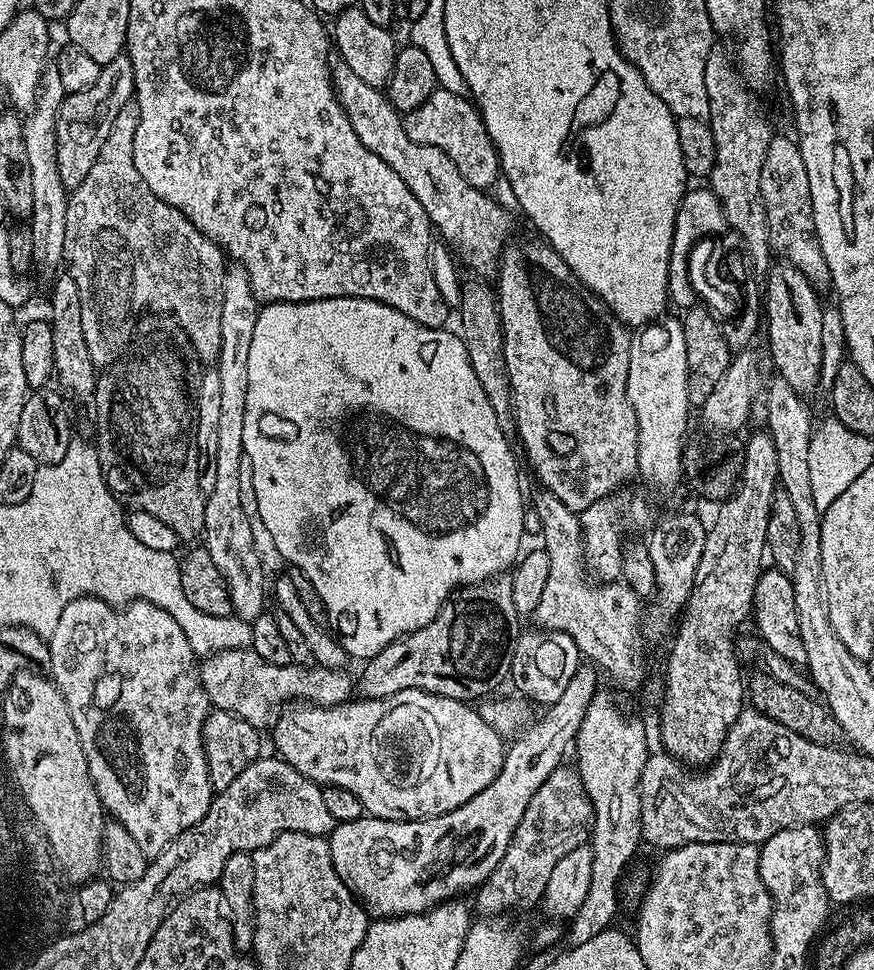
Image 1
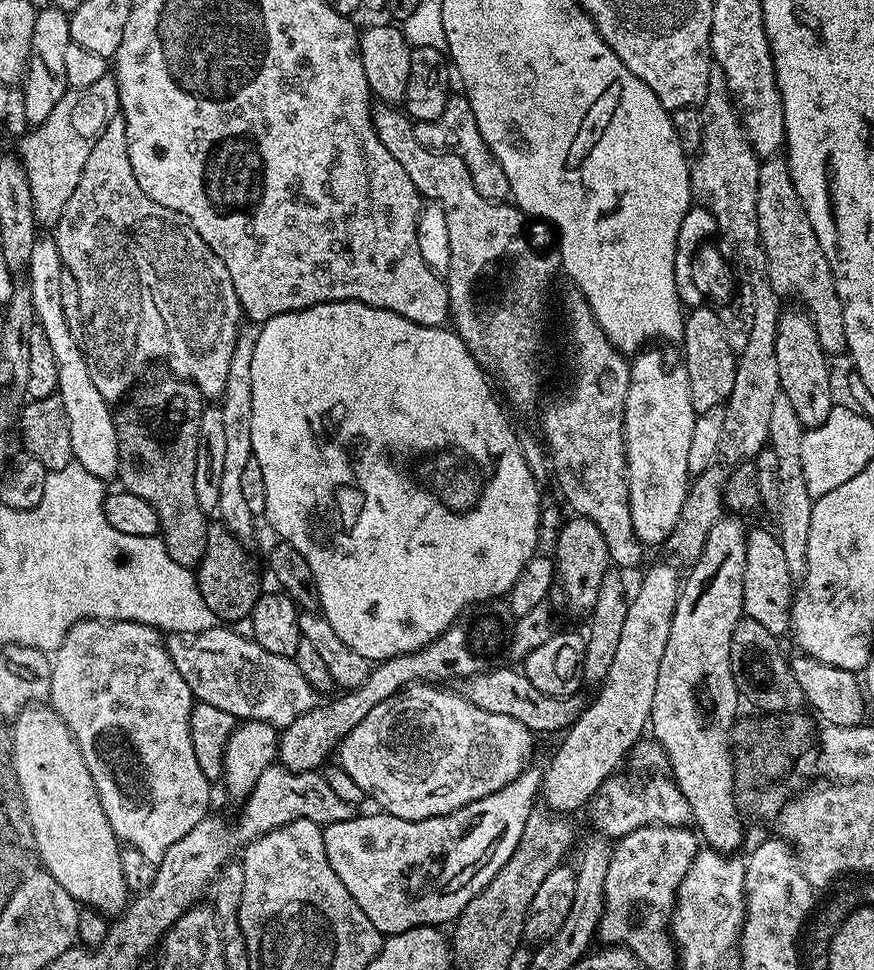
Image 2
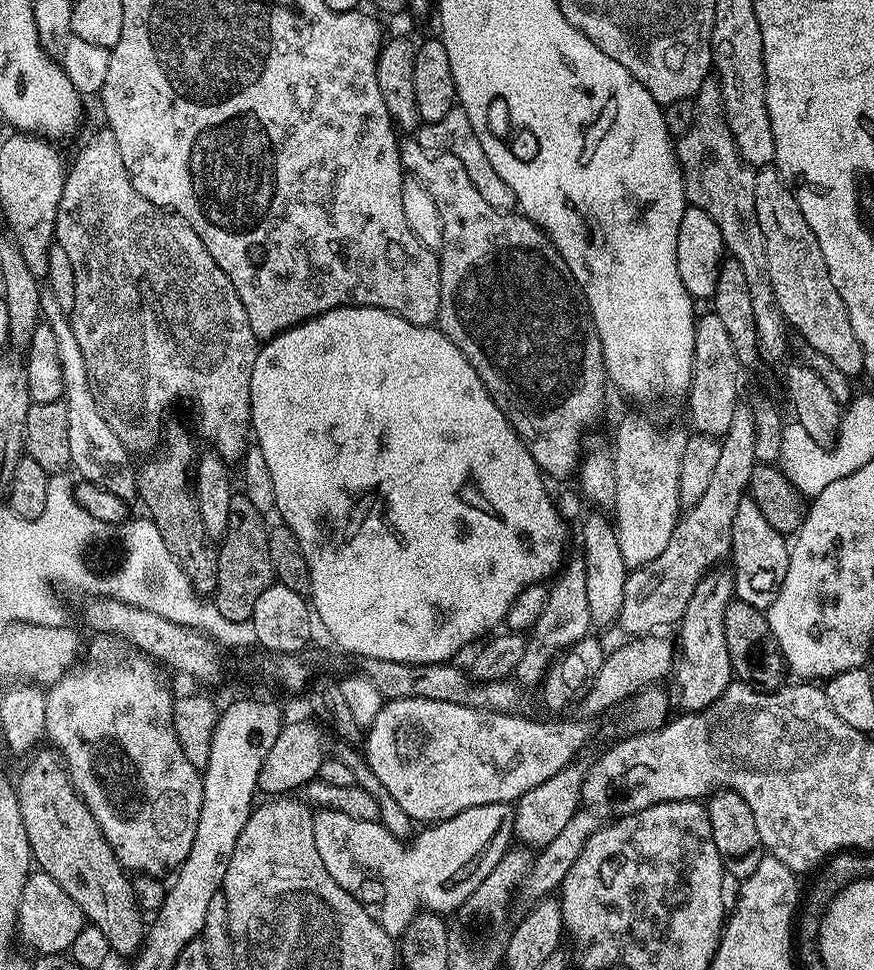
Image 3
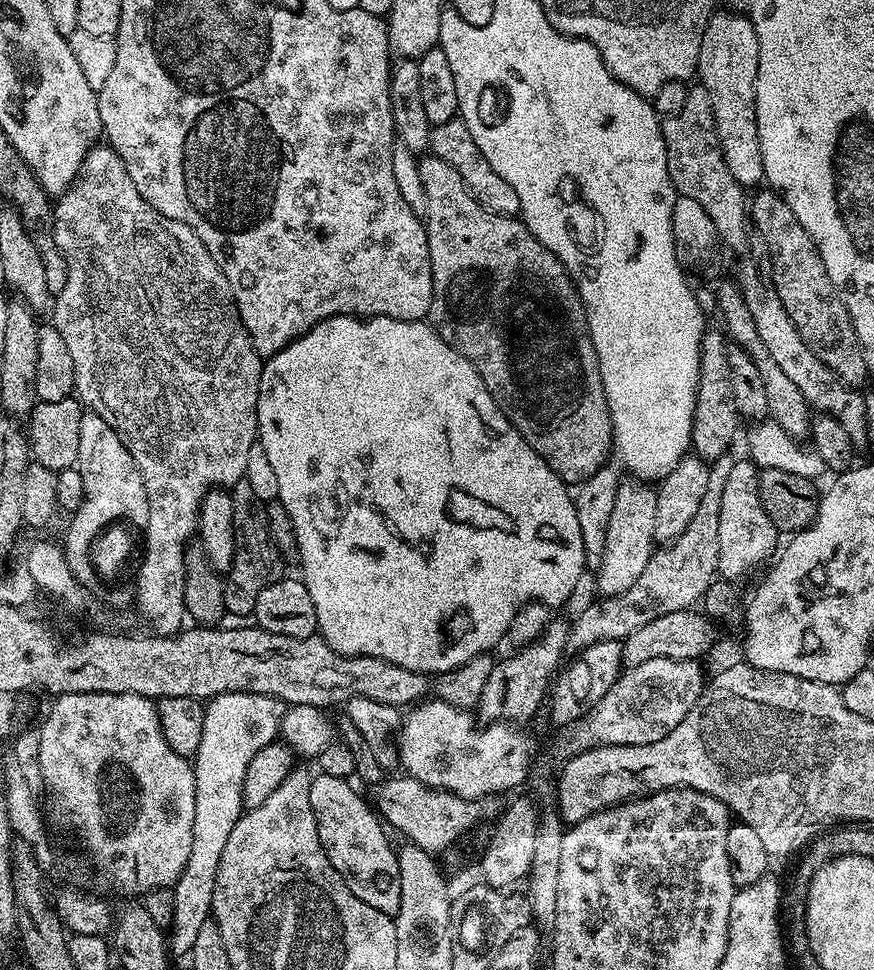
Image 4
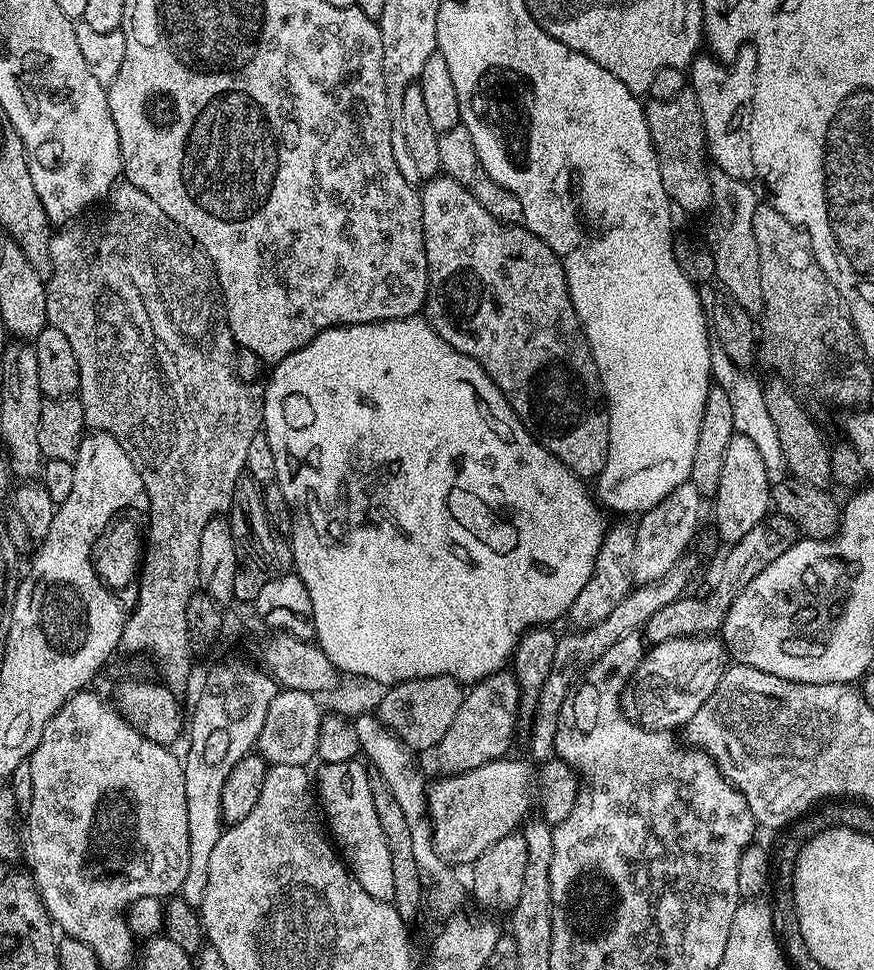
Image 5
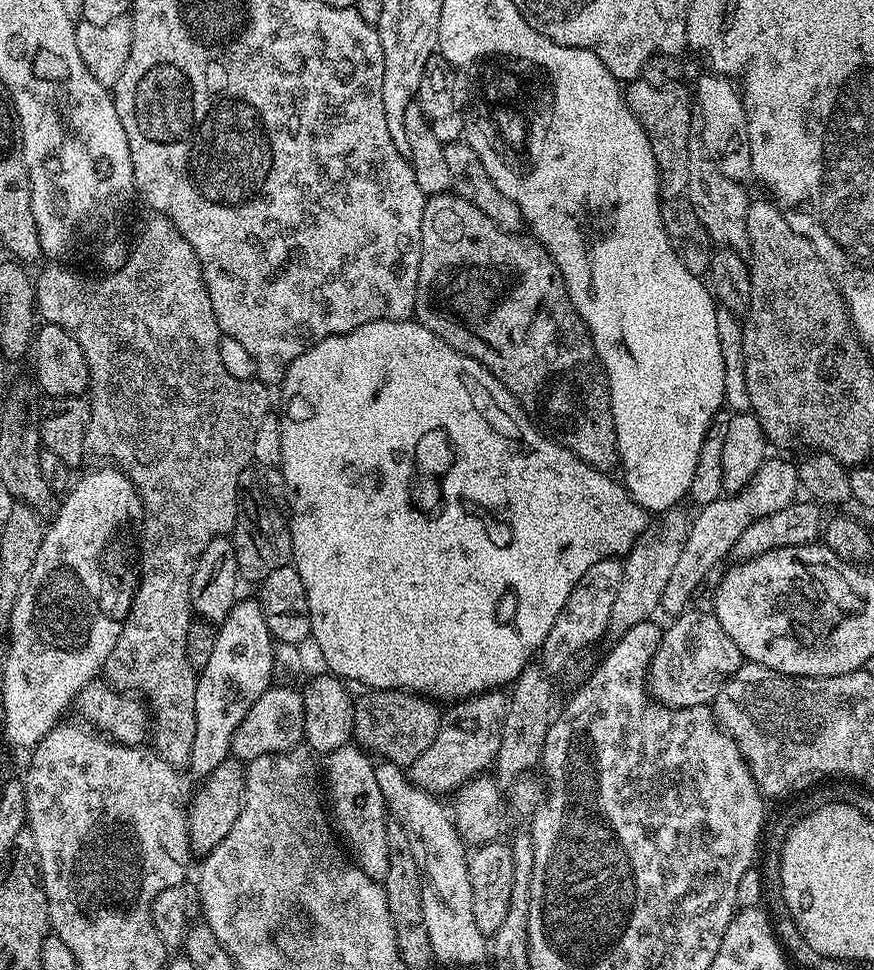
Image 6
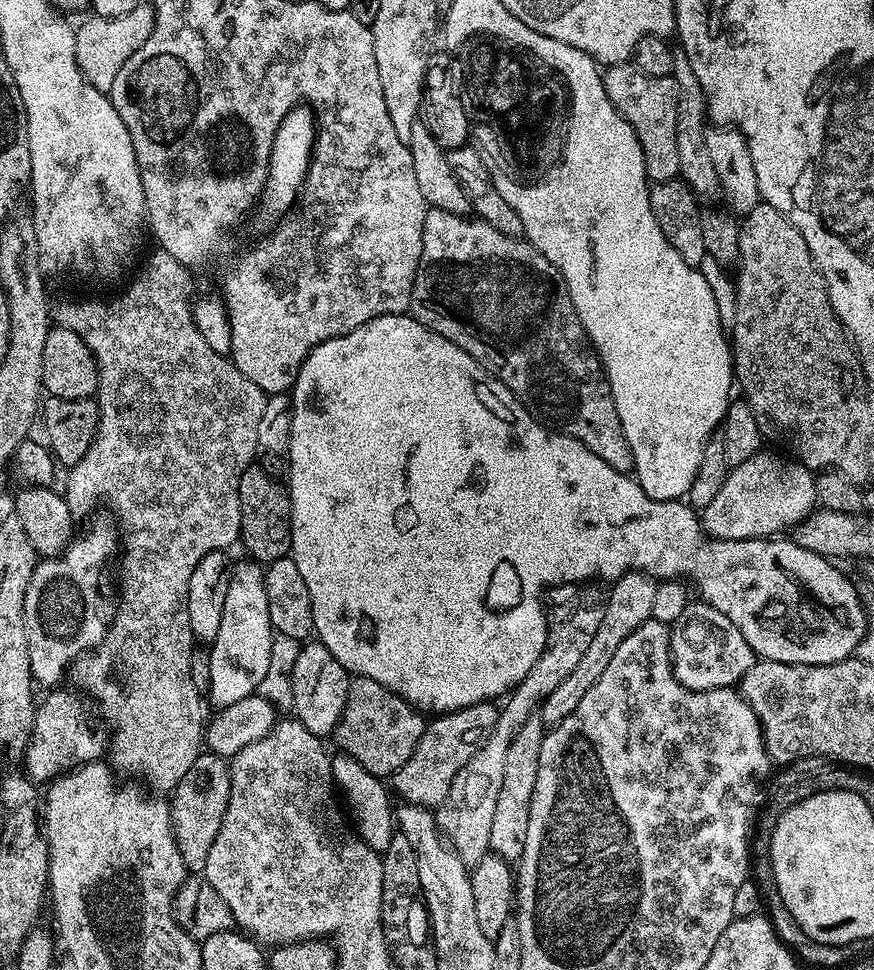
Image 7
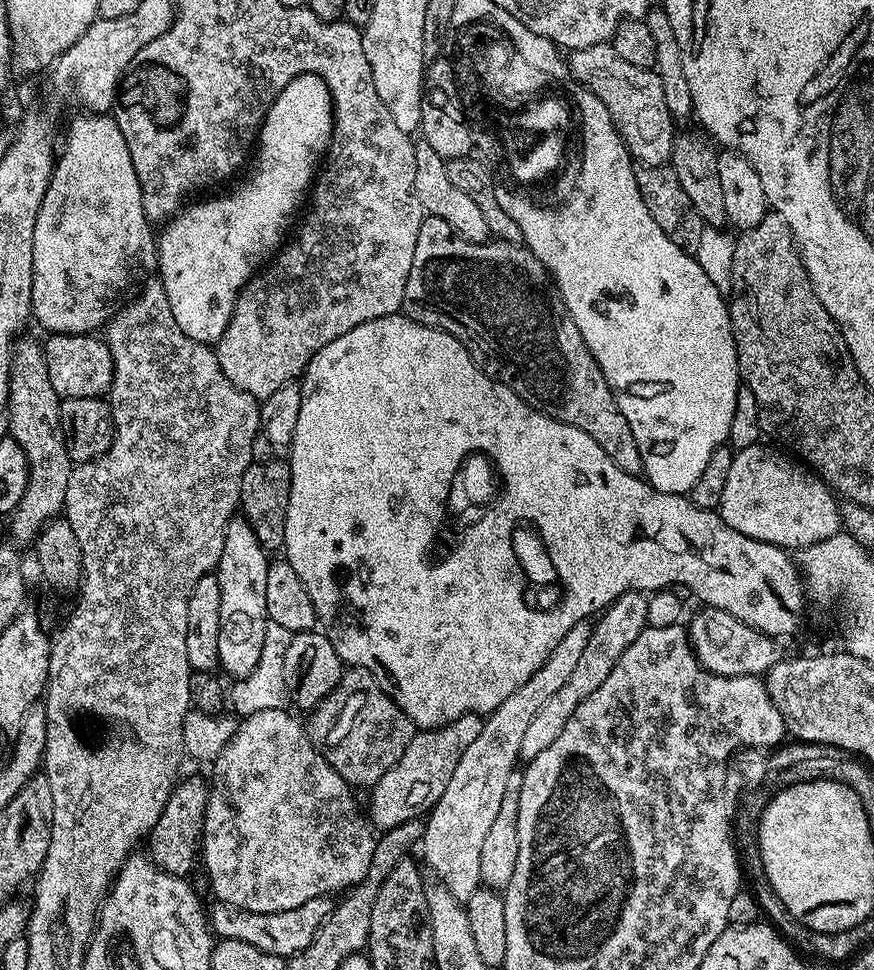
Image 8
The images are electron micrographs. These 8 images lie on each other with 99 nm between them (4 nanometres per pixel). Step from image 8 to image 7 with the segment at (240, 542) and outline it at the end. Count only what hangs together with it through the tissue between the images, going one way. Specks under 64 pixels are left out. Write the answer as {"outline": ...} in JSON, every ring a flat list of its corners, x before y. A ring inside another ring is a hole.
{"outline":[[255,562,237,563,232,569,226,606,222,606,222,626,210,645,210,686,206,696,216,710,232,706,247,696,257,695,262,677,270,666,273,631,270,606,266,606,265,569]]}

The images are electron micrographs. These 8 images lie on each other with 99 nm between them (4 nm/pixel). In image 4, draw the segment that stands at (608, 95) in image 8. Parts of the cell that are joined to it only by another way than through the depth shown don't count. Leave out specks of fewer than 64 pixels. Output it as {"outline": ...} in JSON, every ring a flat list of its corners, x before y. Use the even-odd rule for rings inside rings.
{"outline":[[702,86,689,87,688,97,682,110,678,110,672,116,664,116,660,129,666,142,666,162,670,170,670,178,677,193,686,198,694,198,694,202,700,203,702,210,710,214,710,219,714,222,725,249,733,248,736,252,742,251,748,244,748,228,750,232,750,200,742,185,734,182,734,174,730,174,722,158,710,94]]}

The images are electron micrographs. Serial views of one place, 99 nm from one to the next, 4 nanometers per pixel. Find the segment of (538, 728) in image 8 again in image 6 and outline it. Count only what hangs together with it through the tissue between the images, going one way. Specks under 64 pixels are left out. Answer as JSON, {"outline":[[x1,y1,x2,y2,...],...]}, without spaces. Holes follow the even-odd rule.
{"outline":[[683,507,668,509,659,517,660,520,642,533,634,547,623,557,622,582,618,585,618,594,614,594,614,610,610,610,610,622,606,633,609,641,615,642,638,622,653,619,657,615,662,598,662,589,670,582,670,573,678,563,678,554,688,537,690,516,683,512]]}

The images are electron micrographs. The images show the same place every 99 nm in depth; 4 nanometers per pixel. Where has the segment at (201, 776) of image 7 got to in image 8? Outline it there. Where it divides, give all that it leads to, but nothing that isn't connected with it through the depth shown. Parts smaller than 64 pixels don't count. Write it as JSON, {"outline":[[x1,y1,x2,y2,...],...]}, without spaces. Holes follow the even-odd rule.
{"outline":[[188,776,173,787,166,806,147,837,147,851,156,865,175,876,191,877,192,867,198,864,198,849,202,844,204,811,208,805,209,781,200,776]]}

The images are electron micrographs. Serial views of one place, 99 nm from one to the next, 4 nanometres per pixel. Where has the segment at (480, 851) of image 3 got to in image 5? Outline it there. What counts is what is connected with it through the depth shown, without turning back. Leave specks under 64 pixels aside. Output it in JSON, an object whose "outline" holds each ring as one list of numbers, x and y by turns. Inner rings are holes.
{"outline":[[359,759,320,764,317,769,314,788,318,793,318,804,339,855,358,886,362,886,370,898,391,902,394,898,394,869,390,862,390,846,386,834,382,834,382,822,378,822,378,810,374,810,374,797,370,795,369,769]]}

